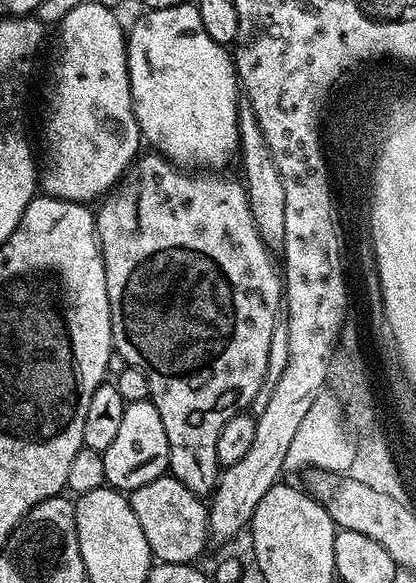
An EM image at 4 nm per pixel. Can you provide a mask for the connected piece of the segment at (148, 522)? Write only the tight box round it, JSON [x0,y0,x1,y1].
[128,476,211,563]

